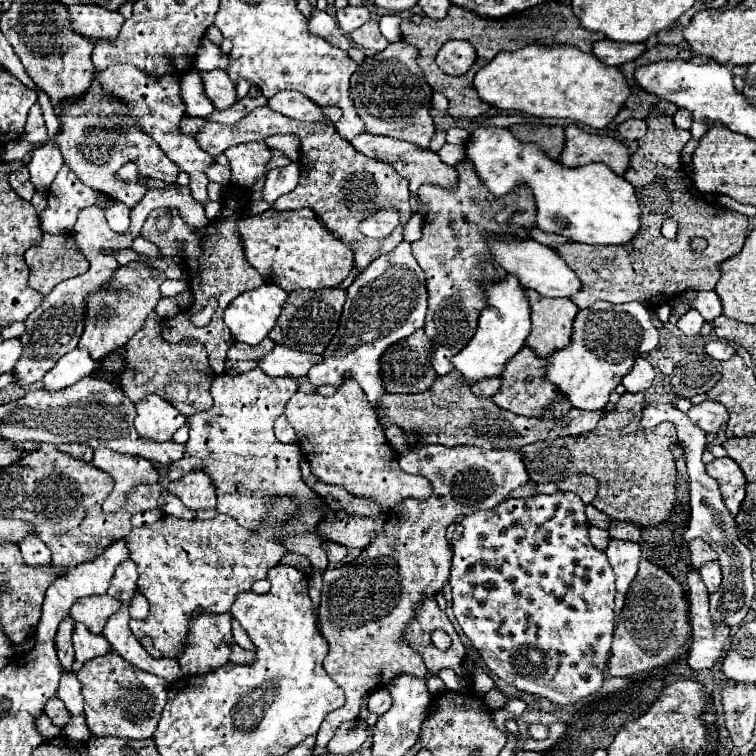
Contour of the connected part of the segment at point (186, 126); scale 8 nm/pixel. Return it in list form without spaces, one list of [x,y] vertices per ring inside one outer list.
[[[183,117],[181,119],[181,133],[195,137],[201,131],[201,125],[205,125],[203,117]]]

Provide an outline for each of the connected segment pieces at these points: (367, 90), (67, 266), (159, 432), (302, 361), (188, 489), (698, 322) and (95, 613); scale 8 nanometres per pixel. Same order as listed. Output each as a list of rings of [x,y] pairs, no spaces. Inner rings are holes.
[[[403,39],[389,43],[387,49],[375,57],[367,57],[353,73],[349,89],[357,113],[365,123],[365,131],[397,137],[427,149],[435,133],[435,125],[429,115],[433,89],[423,77],[425,75],[421,75],[421,67],[417,63],[417,47],[405,43]]]
[[[43,233],[41,241],[25,251],[25,263],[29,265],[29,287],[37,287],[43,295],[61,281],[77,277],[89,269],[89,261],[77,251],[71,233]]]
[[[151,393],[143,397],[137,407],[135,429],[143,435],[143,439],[157,439],[157,443],[173,439],[175,431],[185,425],[185,417],[163,397]]]
[[[277,345],[265,359],[261,359],[259,367],[271,375],[271,377],[305,377],[307,371],[321,363],[323,355],[313,355],[313,353],[303,353],[289,349],[285,345]]]
[[[199,469],[169,483],[169,491],[173,495],[177,495],[181,499],[181,503],[191,511],[213,509],[217,503],[213,481]]]
[[[695,309],[687,311],[687,313],[677,321],[677,327],[679,327],[681,333],[687,335],[687,337],[695,337],[695,335],[699,335],[701,325],[703,325],[703,317],[701,317],[699,311],[695,311]]]
[[[95,595],[79,599],[71,607],[73,621],[83,623],[91,633],[101,633],[107,617],[111,617],[119,609],[121,601],[109,597],[109,595]]]

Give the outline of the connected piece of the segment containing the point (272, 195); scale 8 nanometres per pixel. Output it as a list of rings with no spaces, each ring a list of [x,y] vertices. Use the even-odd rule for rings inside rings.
[[[291,163],[287,167],[275,167],[267,173],[265,185],[261,191],[251,191],[249,201],[267,201],[273,203],[277,197],[293,191],[299,183],[299,165]]]

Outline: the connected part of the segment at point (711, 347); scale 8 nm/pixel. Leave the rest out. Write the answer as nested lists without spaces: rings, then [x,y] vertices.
[[[709,341],[705,345],[705,351],[707,351],[707,355],[711,355],[717,361],[725,361],[735,353],[735,349],[727,341]]]

